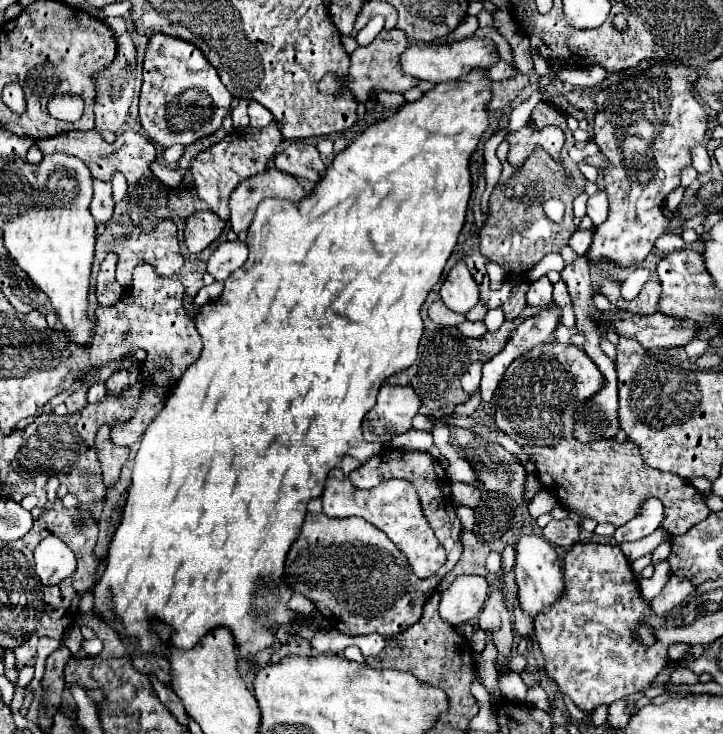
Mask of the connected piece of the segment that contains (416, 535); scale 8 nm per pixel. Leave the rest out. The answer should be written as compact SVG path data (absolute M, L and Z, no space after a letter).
M333 468L327 476L327 484L325 484L325 492L323 492L321 500L323 500L323 514L329 518L359 516L359 518L365 518L367 522L371 522L373 526L377 526L379 530L383 530L393 540L393 544L405 554L405 558L409 560L411 570L415 570L413 574L417 578L433 576L447 562L445 550L441 548L439 540L435 538L433 528L423 518L417 490L407 480L391 478L371 490L363 490L363 488L353 486L349 476L343 474L341 468Z

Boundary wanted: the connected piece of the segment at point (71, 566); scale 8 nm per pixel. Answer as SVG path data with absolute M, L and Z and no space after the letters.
M49 536L39 542L35 548L35 572L43 584L51 584L51 580L65 580L75 572L77 560L73 550L59 540L57 536Z

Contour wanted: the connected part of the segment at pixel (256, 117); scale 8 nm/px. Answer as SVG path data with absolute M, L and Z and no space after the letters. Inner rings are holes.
M249 102L249 118L251 118L253 128L263 128L263 126L271 124L273 114L265 106L261 106L257 102Z

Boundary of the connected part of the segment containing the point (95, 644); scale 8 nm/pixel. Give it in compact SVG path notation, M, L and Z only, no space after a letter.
M91 638L91 640L83 640L81 642L81 650L87 654L87 656L97 656L101 654L101 648L103 648L103 642L99 638Z

